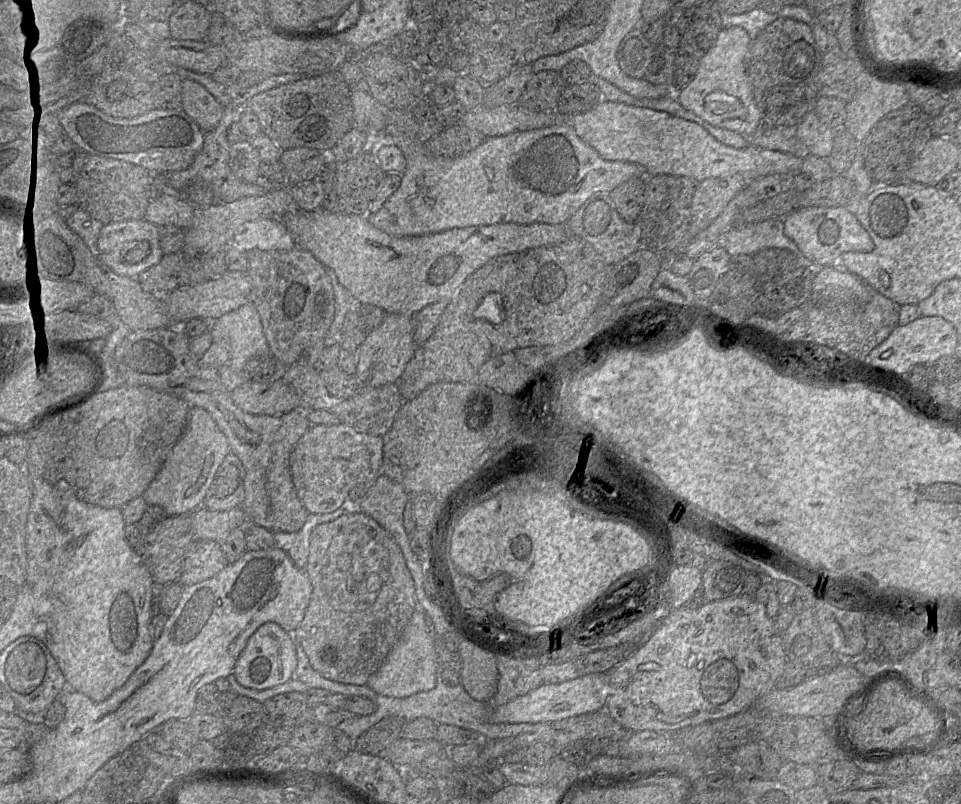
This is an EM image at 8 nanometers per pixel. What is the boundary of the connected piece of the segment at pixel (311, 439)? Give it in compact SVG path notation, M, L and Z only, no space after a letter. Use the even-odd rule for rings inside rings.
M312 424L301 437L290 456L290 469L297 495L308 513L331 513L337 510L347 499L351 488L357 484L369 488L381 474L383 459L383 437L360 432L353 427L338 425Z

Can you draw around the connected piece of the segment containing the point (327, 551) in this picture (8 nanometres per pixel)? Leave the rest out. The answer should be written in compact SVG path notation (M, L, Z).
M346 513L312 530L305 570L312 592L304 618L292 633L295 642L302 646L312 668L324 678L366 685L369 676L384 662L417 609L414 581L399 545L369 515Z

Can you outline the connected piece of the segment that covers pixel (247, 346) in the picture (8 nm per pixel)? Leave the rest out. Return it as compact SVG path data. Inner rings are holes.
M252 302L211 320L209 332L213 342L224 343L229 348L230 358L228 364L225 365L229 365L234 370L244 370L246 362L253 357L270 356L271 354L260 315Z

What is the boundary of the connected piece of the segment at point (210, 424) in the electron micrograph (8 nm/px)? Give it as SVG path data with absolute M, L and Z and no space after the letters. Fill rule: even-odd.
M191 407L186 429L141 497L148 506L161 506L166 517L191 513L202 506L218 467L229 453L229 442L211 415L203 408Z

